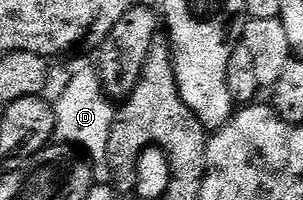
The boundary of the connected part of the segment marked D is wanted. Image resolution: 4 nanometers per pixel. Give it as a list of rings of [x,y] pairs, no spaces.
[[[94,70],[79,71],[62,90],[55,109],[55,137],[60,143],[67,143],[81,149],[92,162],[94,180],[97,184],[111,184],[112,176],[106,162],[107,142],[115,120],[114,103],[101,84],[98,73]]]

